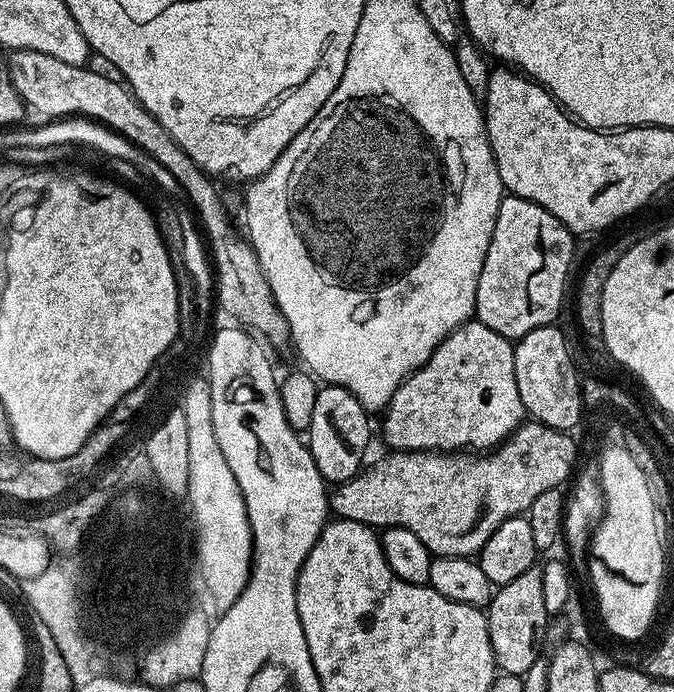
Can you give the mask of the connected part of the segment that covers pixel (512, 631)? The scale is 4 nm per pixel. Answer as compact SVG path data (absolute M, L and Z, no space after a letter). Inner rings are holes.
M533 566L526 574L518 574L514 582L499 585L486 609L490 642L499 667L508 674L526 673L542 656L540 643L545 643L550 627L550 613L542 598L542 567Z

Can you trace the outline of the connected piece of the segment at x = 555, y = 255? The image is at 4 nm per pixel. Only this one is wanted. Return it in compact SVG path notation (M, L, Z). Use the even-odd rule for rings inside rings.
M515 194L505 195L498 206L498 218L494 222L494 234L490 238L486 258L482 262L482 274L478 274L475 319L513 342L530 334L535 328L555 325L560 303L564 300L568 267L572 264L572 240L573 233L564 227L557 216L549 214L544 205Z

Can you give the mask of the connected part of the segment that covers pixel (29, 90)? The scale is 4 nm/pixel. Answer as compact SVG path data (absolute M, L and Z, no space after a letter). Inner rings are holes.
M16 50L11 53L11 56L10 67L13 84L21 96L21 102L25 106L27 115L36 119L33 121L53 122L65 118L87 118L107 125L118 135L128 139L130 143L136 144L150 158L154 158L154 161L160 162L177 179L179 191L183 193L188 204L194 209L195 215L202 225L207 247L210 249L210 260L214 265L215 303L220 303L221 310L226 315L233 316L236 319L233 321L237 325L243 326L247 331L263 338L269 345L272 343L276 348L289 347L292 344L292 335L290 334L290 326L286 322L286 314L282 314L282 310L270 290L270 282L258 262L256 251L252 249L251 243L241 233L241 237L236 233L235 226L228 221L228 212L224 209L224 204L220 201L215 186L212 185L215 183L210 179L208 173L203 172L196 165L194 158L190 158L190 154L186 154L186 150L182 150L182 146L178 146L178 142L174 138L170 138L170 134L164 129L162 122L153 118L124 84L110 82L109 79L92 73L87 66L70 66L66 62L58 62L58 58L50 58L50 54L42 54L34 50Z

